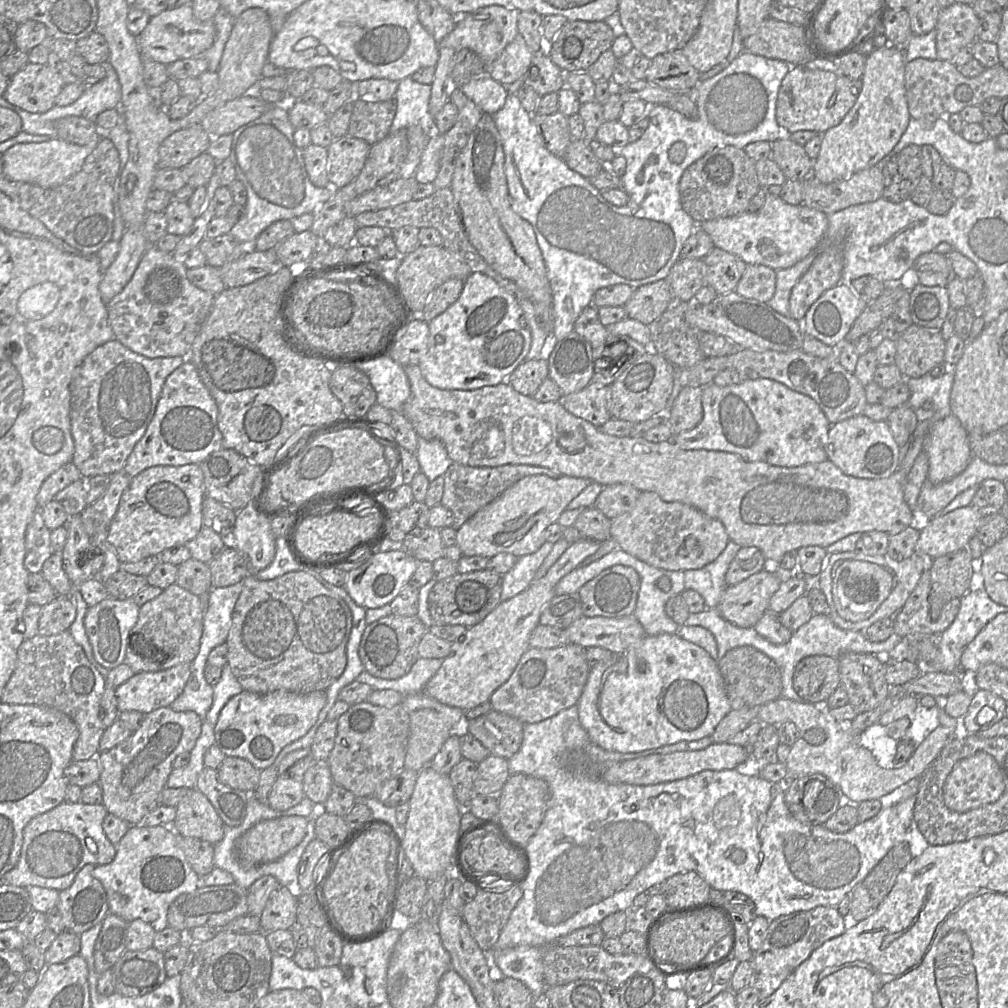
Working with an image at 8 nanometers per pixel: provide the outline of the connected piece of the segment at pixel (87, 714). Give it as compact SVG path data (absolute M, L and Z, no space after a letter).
M64 631L51 636L36 635L22 642L17 650L15 669L3 690L1 702L47 706L65 713L74 721L79 731L73 747L72 760L81 761L96 758L99 754L99 742L106 729L99 717L100 700L105 688L105 677L89 662L71 633Z

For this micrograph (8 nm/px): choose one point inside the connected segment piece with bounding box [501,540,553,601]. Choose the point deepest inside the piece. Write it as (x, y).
(518, 578)

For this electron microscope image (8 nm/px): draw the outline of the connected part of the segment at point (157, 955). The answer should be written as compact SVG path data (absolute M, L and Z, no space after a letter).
M153 947L125 951L110 970L115 992L128 997L152 992L168 978L164 953Z

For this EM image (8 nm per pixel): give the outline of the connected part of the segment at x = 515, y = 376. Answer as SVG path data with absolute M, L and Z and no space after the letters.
M538 357L522 362L507 379L514 390L525 396L532 396L548 375L547 360Z

